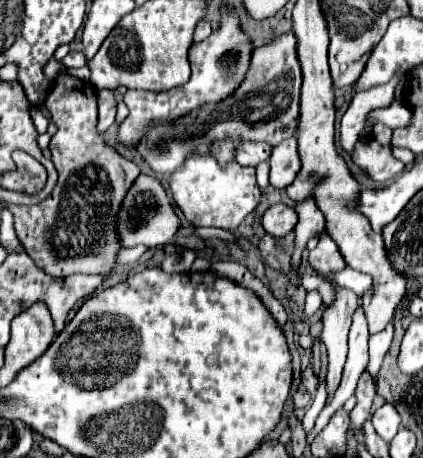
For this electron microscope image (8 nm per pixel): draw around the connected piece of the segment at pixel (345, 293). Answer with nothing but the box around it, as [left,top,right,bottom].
[321,288,359,398]

